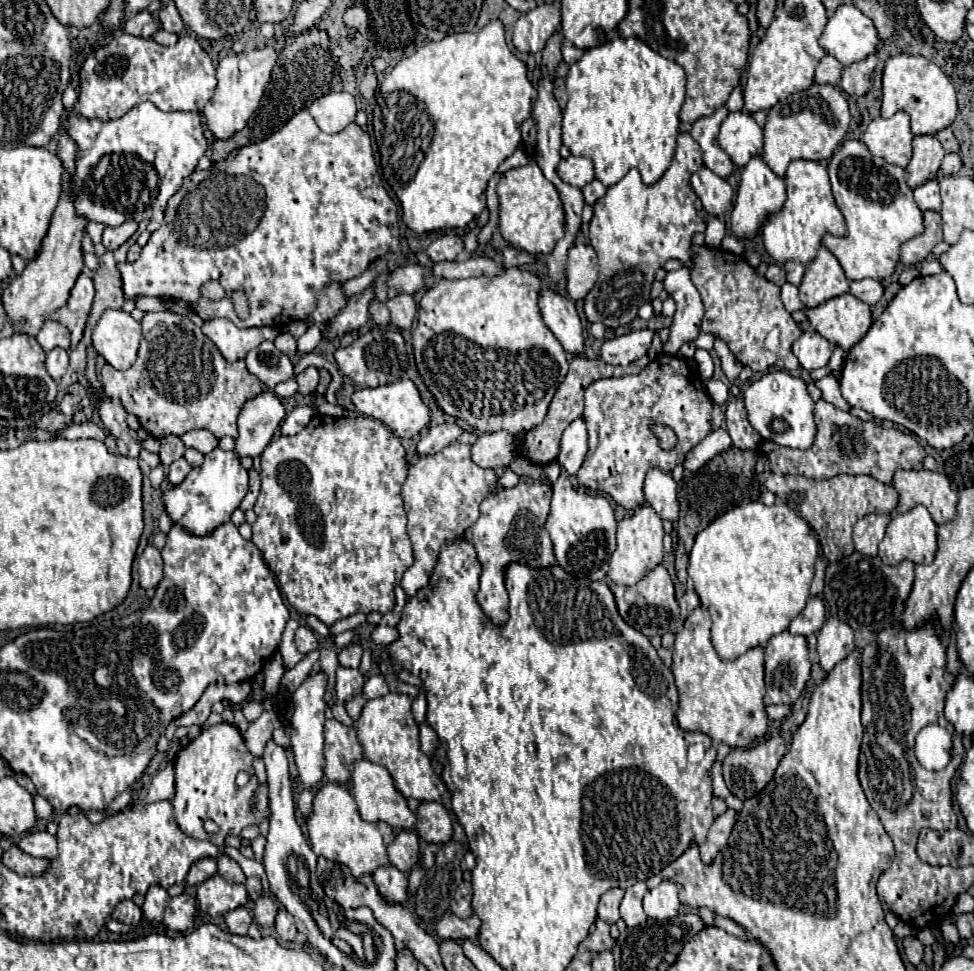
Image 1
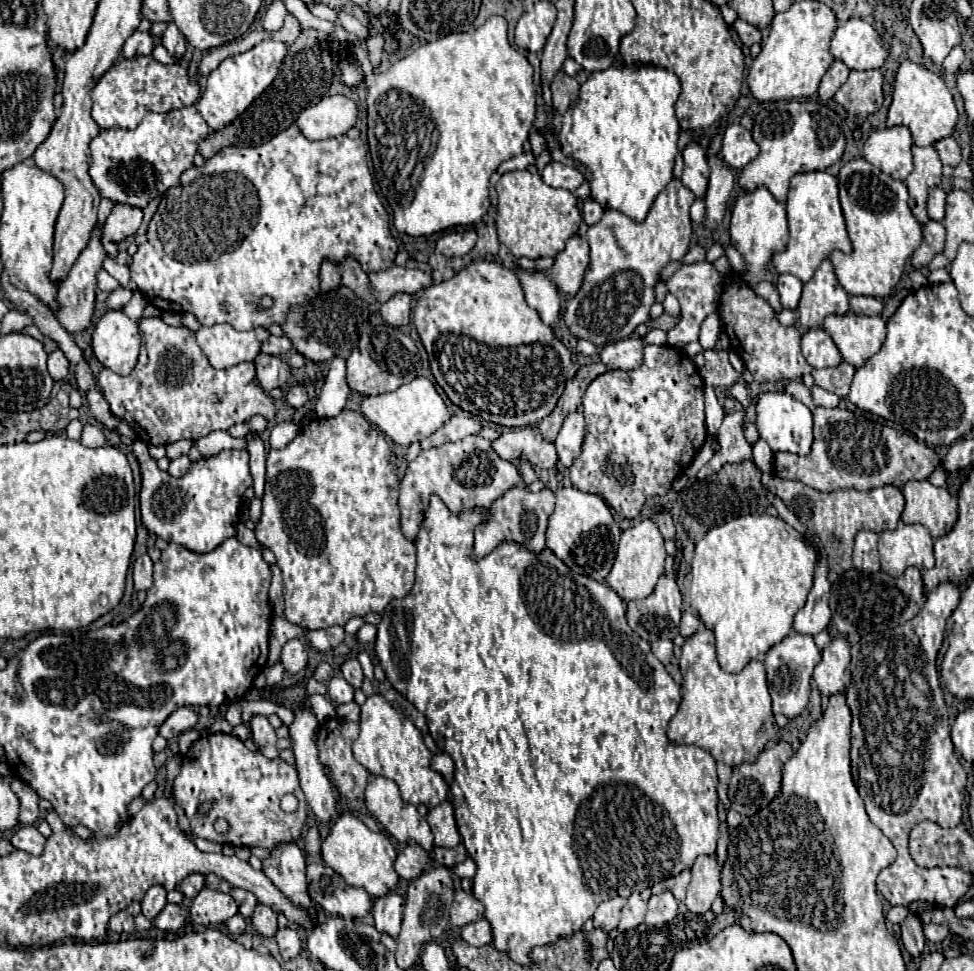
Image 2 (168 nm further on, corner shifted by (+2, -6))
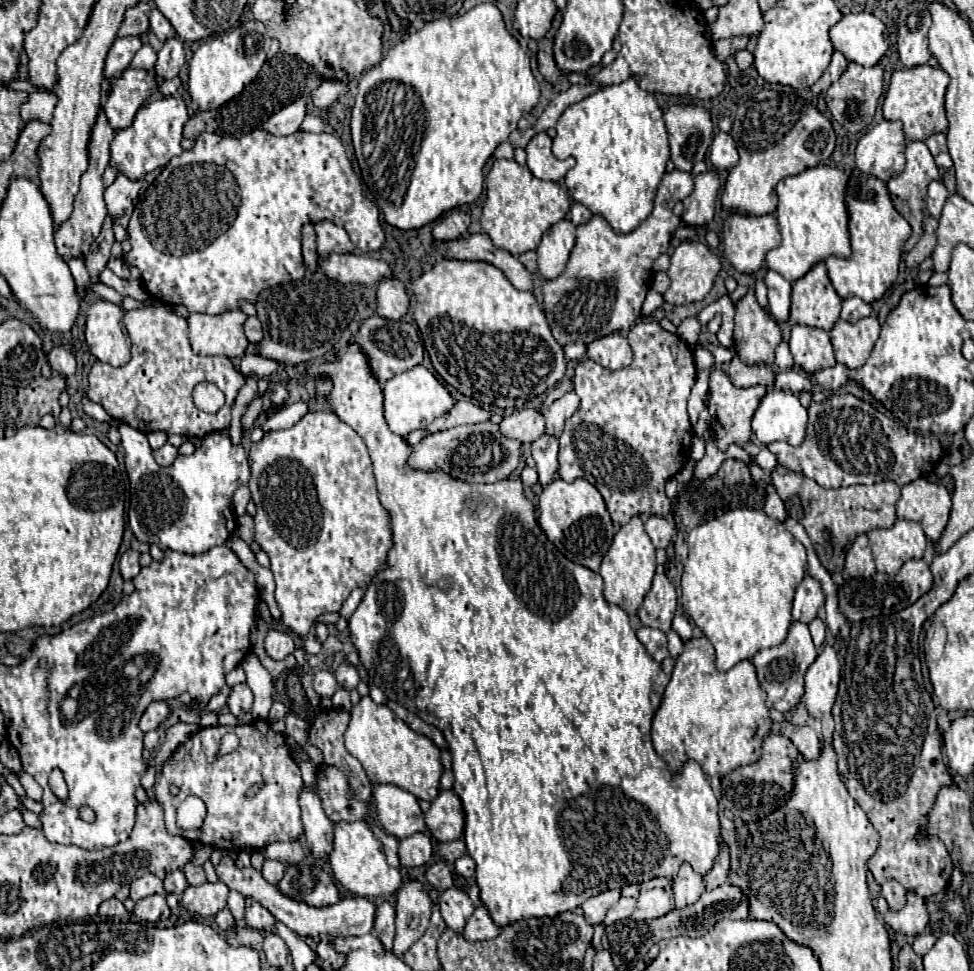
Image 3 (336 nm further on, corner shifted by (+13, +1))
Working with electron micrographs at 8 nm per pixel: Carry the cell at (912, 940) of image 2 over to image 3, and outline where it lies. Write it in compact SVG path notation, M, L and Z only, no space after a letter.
M886 880L886 884L882 884L882 896L892 910L900 910L906 902L906 890L896 880Z

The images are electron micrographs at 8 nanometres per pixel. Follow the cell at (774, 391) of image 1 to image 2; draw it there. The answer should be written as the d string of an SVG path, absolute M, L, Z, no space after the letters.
M765 391L755 397L755 411L757 411L755 425L759 429L759 435L769 443L773 451L809 455L813 443L813 419L811 411L801 401L793 399L793 395L785 391Z

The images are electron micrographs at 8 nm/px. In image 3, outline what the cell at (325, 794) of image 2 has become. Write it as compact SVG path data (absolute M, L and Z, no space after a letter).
M302 790L300 794L300 808L302 808L302 822L308 848L314 858L328 858L334 844L334 824L322 810L320 798L316 790Z

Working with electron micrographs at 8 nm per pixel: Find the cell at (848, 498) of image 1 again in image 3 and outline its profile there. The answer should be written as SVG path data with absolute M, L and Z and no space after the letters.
M776 466L772 482L786 504L786 510L808 532L822 566L828 572L842 572L846 550L858 534L866 534L874 528L890 528L896 522L896 502L900 498L900 486L886 480L872 486L848 486L826 490L814 480L796 474L784 466Z

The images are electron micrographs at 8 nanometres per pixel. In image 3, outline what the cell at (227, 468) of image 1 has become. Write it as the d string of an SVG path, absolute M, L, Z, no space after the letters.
M122 424L120 434L122 434L122 446L124 446L124 464L130 476L130 494L132 494L130 510L128 510L128 524L134 536L140 542L156 544L162 550L170 548L170 550L178 550L184 554L202 554L218 544L224 544L228 536L236 530L232 494L240 484L246 484L250 480L250 466L248 466L248 456L244 448L234 446L228 440L228 436L214 432L202 440L202 444L192 456L178 456L172 466L162 468L152 458L150 444L144 432L138 432L136 428Z

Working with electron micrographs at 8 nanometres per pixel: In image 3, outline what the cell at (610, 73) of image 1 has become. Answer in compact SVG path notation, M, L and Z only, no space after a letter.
M630 78L616 86L600 88L582 102L568 108L556 126L556 138L552 152L556 158L574 158L576 166L566 174L564 182L574 202L584 204L592 214L602 216L618 234L632 232L644 218L650 216L654 208L654 196L660 186L660 180L666 172L666 162L670 158L668 136L662 120L662 110L656 100L640 90L638 78Z

